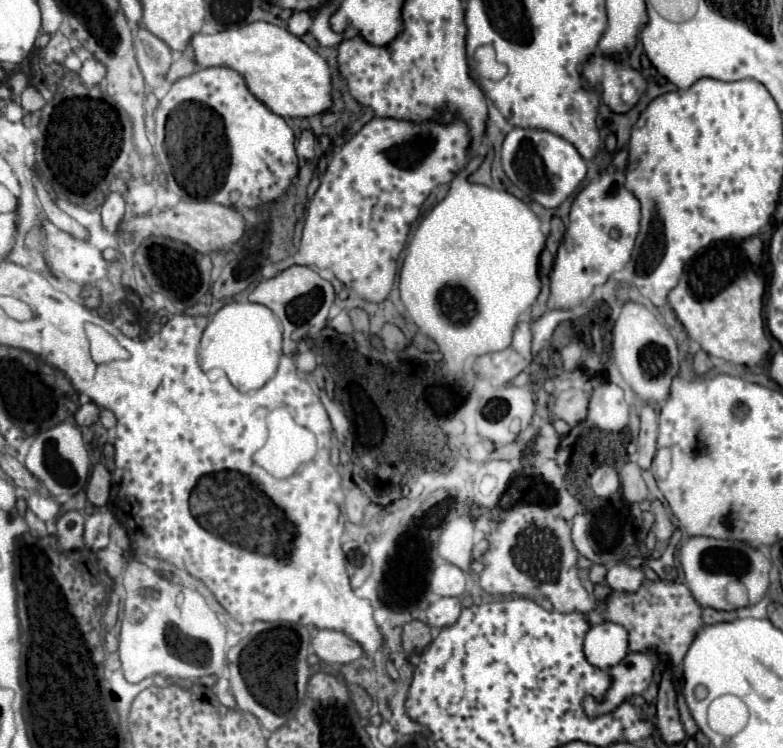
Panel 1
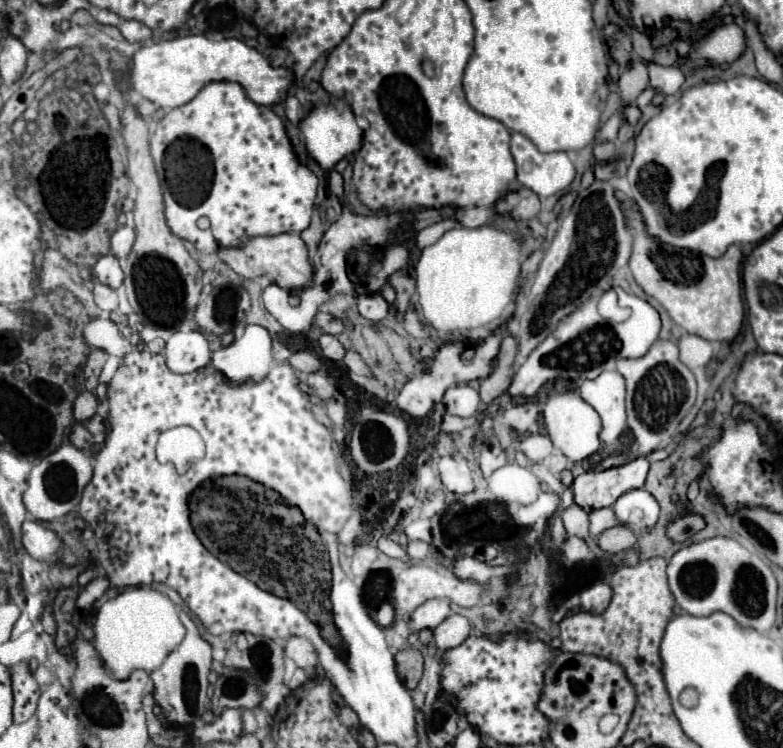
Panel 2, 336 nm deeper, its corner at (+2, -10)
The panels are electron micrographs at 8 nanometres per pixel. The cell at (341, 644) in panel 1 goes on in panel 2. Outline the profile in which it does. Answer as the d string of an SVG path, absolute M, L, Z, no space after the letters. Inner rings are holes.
M290 636L286 640L286 646L284 646L284 654L288 658L292 658L300 668L304 670L312 670L318 666L318 656L316 656L316 650L314 646L306 640L306 638L300 638L300 636Z

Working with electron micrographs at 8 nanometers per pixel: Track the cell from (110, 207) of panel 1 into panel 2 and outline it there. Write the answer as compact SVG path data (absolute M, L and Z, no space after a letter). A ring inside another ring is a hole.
M112 254L102 256L102 258L96 262L96 266L92 268L92 272L94 272L94 278L96 278L98 282L102 282L102 284L106 284L106 286L110 286L110 288L118 288L118 286L122 284L122 280L124 280L122 268L120 268L118 260L116 260Z

